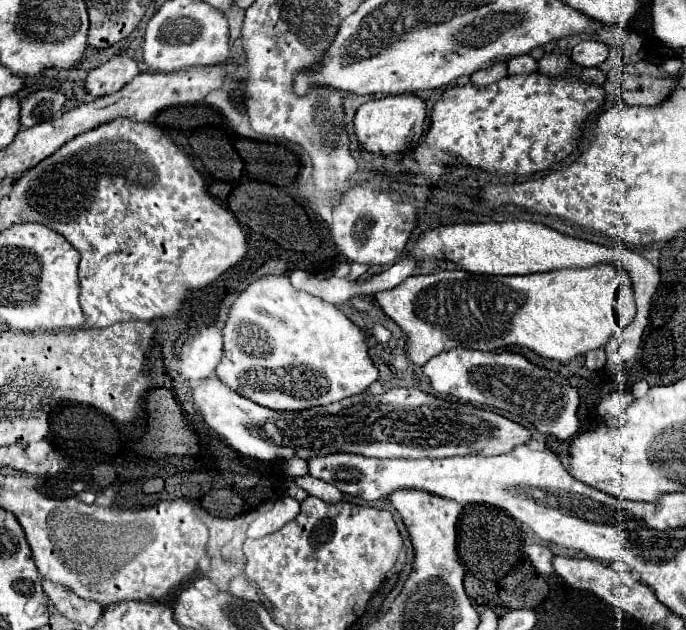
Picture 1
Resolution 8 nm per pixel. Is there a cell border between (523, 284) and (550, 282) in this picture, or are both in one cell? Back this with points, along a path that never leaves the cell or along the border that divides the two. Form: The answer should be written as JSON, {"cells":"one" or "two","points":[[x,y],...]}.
{"cells":"one","points":[[537,286]]}

